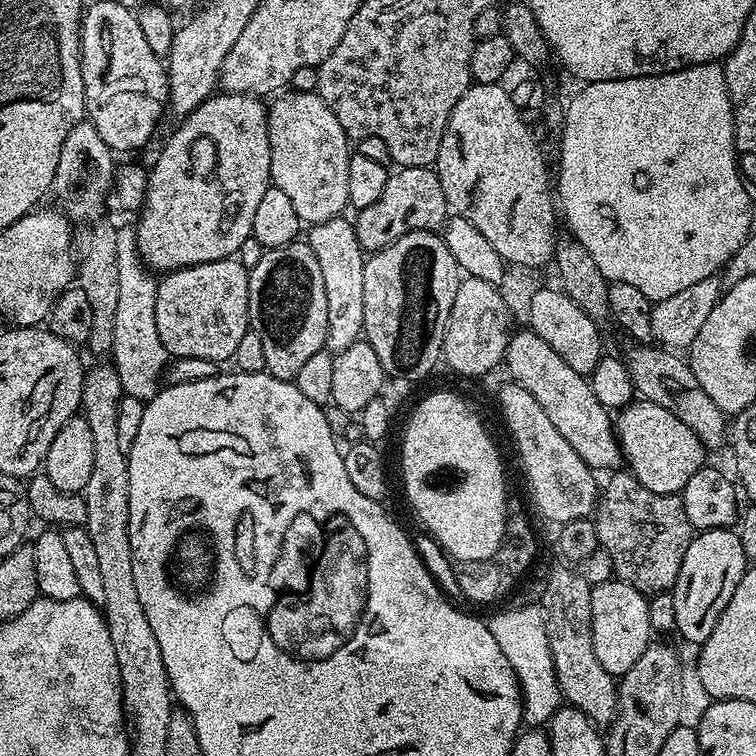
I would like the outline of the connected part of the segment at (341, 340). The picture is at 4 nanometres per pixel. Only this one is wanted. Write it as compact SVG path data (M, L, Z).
M343 215L335 216L324 224L311 225L307 229L308 236L306 232L306 242L310 250L314 250L314 258L318 258L322 282L326 285L327 347L333 353L346 350L346 346L363 337L366 318L366 253L358 242L355 223L351 219L344 219Z

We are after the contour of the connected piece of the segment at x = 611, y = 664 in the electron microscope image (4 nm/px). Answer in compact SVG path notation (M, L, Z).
M610 579L601 584L592 585L590 598L590 614L592 615L592 641L594 654L602 670L606 670L614 678L622 677L638 658L642 658L642 650L653 643L654 630L650 626L649 597L634 590L626 582Z

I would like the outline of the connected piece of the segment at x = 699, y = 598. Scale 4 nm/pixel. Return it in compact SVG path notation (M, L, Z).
M706 528L697 531L690 546L686 546L686 558L682 558L682 570L678 570L676 585L670 590L674 602L675 631L693 646L699 646L710 638L722 610L734 598L738 582L742 582L750 565L746 550L742 550L739 531L727 528Z

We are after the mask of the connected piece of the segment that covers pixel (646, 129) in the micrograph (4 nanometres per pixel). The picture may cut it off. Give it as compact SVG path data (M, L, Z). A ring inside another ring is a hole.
M719 63L699 64L677 72L667 72L661 76L639 76L593 84L585 83L581 88L584 89L572 101L570 99L567 101L564 126L558 136L560 139L558 208L562 213L563 223L564 220L568 223L567 231L575 236L578 242L582 242L586 250L590 250L598 270L602 270L608 281L614 284L626 282L626 286L635 286L653 302L674 298L678 290L687 290L689 286L694 286L694 282L702 282L702 278L717 275L754 228L752 200L748 197L748 188L740 177L739 166L736 165L738 149L732 121L732 98L728 95L723 67Z

